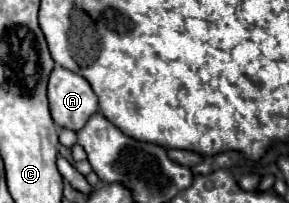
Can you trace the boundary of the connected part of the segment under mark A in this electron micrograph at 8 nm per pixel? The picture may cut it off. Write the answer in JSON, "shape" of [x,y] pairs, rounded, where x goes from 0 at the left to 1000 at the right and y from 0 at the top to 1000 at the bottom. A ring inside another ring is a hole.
{"shape":[[[208,320],[173,360],[166,498],[201,626],[235,626],[249,645],[277,645],[339,547],[339,488],[304,399]]]}

